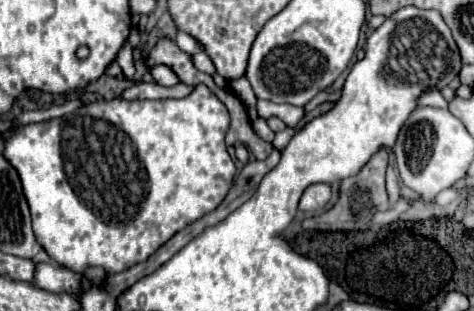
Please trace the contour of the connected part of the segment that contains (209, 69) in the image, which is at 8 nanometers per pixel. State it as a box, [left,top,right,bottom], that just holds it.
[194,52,216,74]

